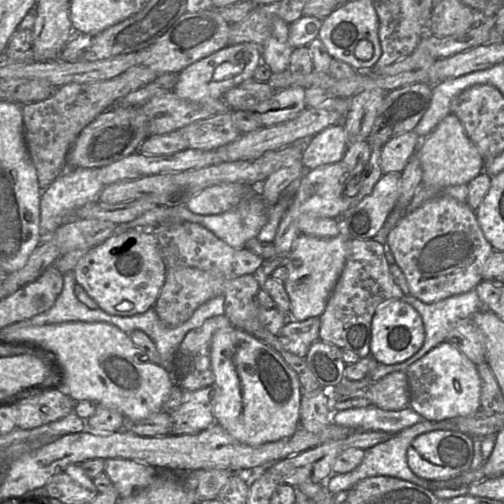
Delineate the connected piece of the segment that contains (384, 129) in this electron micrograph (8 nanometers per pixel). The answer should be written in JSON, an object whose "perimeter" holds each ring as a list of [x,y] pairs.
{"perimeter":[[[415,83],[387,92],[368,136],[371,147],[382,148],[390,139],[413,131],[432,98],[433,85]]]}

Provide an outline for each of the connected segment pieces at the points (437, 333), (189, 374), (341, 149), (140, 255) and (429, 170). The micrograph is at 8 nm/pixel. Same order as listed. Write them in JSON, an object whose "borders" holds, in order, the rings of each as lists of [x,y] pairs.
{"borders":[[[[472,289],[470,291],[467,291],[465,293],[457,294],[457,295],[452,295],[447,298],[441,299],[436,302],[432,303],[425,303],[422,302],[421,300],[411,296],[411,295],[404,295],[405,302],[410,304],[421,316],[423,326],[424,326],[424,332],[425,332],[425,337],[422,346],[420,349],[413,354],[410,358],[407,360],[396,363],[396,364],[384,364],[383,363],[378,363],[376,359],[374,359],[370,355],[370,361],[369,361],[369,373],[366,376],[366,379],[368,379],[368,383],[370,382],[370,375],[372,374],[373,370],[376,369],[378,364],[382,364],[382,369],[387,371],[387,374],[394,372],[394,371],[404,371],[406,372],[407,368],[423,357],[428,351],[430,351],[433,347],[437,346],[443,341],[447,340],[447,335],[448,333],[452,330],[454,327],[454,324],[461,320],[461,319],[470,319],[471,316],[474,314],[474,312],[480,310],[482,308],[481,301],[478,297],[477,292],[475,289]]],[[[223,314],[207,319],[202,326],[189,331],[179,345],[173,364],[173,385],[177,384],[183,391],[195,391],[211,386],[214,375],[211,368],[210,344],[214,333],[220,328],[233,326]]],[[[342,123],[329,126],[303,144],[302,164],[306,170],[341,162],[348,148]]],[[[130,228],[113,234],[105,241],[89,249],[78,261],[74,270],[76,283],[98,304],[105,313],[130,317],[152,308],[165,282],[166,266],[159,251],[158,241],[150,229]]],[[[447,115],[421,142],[415,153],[422,167],[422,185],[448,187],[468,184],[485,171],[486,163],[477,146],[468,137],[460,119]]]]}

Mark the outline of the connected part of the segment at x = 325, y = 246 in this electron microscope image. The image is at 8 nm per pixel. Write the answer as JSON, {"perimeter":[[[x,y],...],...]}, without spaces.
{"perimeter":[[[342,231],[339,235],[332,238],[316,238],[300,234],[294,241],[286,262],[288,276],[284,282],[285,290],[290,299],[290,316],[293,320],[304,321],[310,317],[320,317],[323,313],[335,284],[343,271],[349,239],[355,238],[349,238],[348,235]]]}

